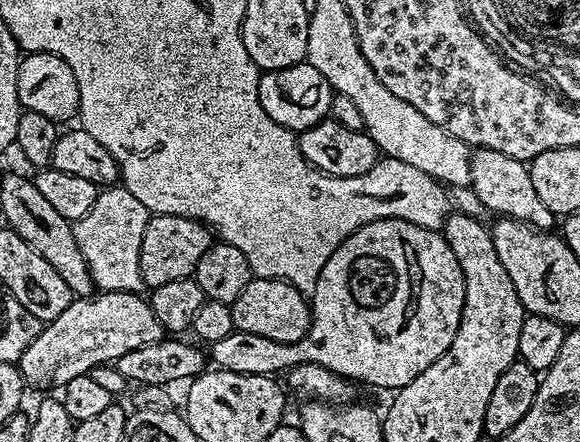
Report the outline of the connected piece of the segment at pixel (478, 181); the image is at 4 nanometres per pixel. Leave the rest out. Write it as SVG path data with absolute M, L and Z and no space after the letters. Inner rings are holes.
M477 147L471 153L471 186L479 203L496 211L496 216L504 219L520 219L530 227L551 229L556 226L557 217L549 209L545 209L541 197L537 197L537 189L533 189L533 181L528 164L522 159L505 157L505 153L497 153L497 149Z

